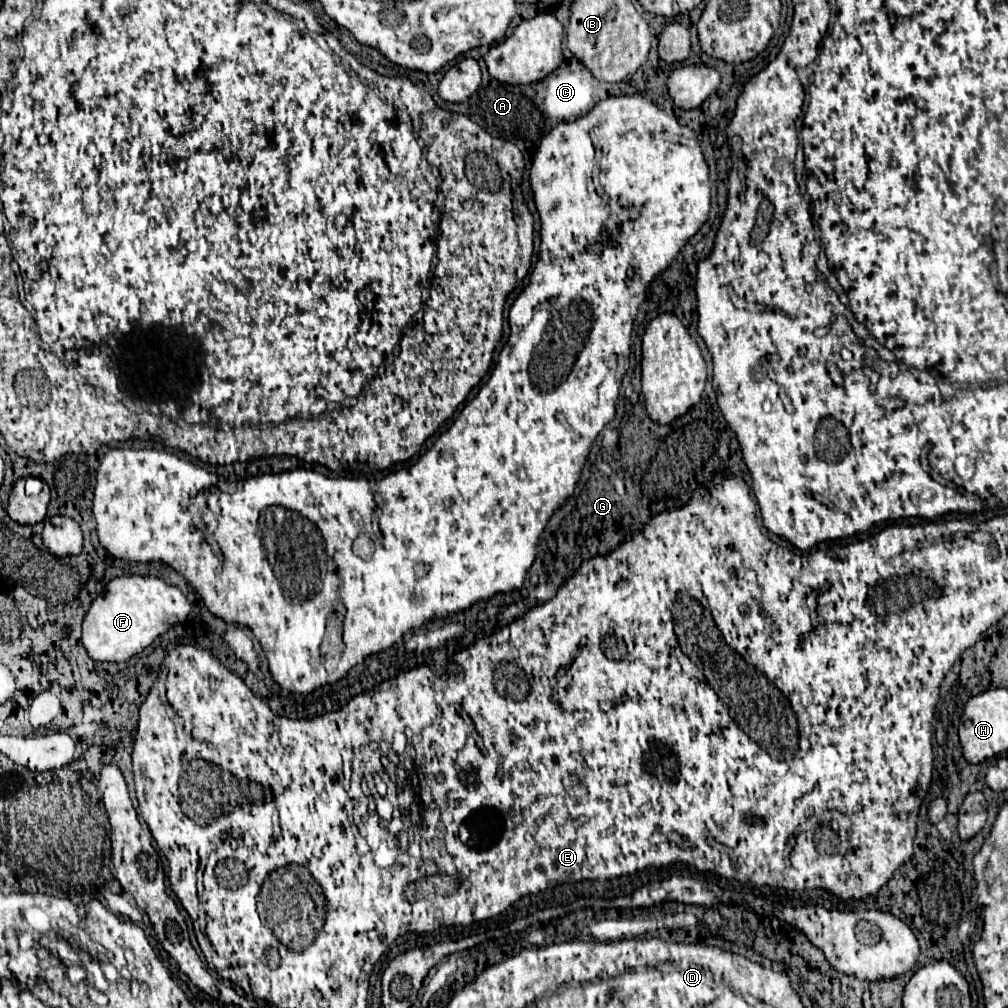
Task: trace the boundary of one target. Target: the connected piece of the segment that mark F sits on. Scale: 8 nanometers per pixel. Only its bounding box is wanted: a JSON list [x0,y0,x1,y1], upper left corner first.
[82,576,190,662]

